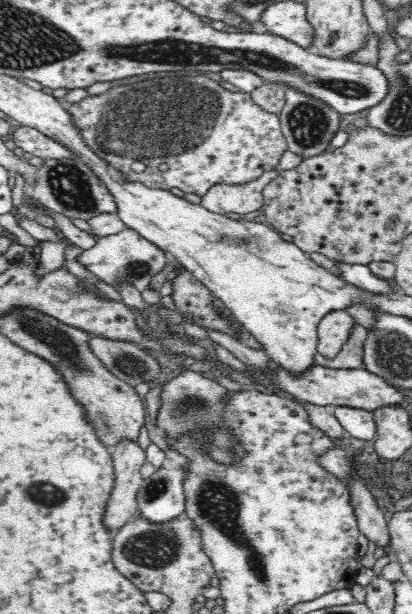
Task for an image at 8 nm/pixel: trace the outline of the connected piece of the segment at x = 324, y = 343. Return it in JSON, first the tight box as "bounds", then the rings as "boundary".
{"bounds":[316,310,354,360],"boundary":[[[332,310],[318,322],[316,351],[321,360],[336,358],[354,324],[354,319],[345,310]]]}

